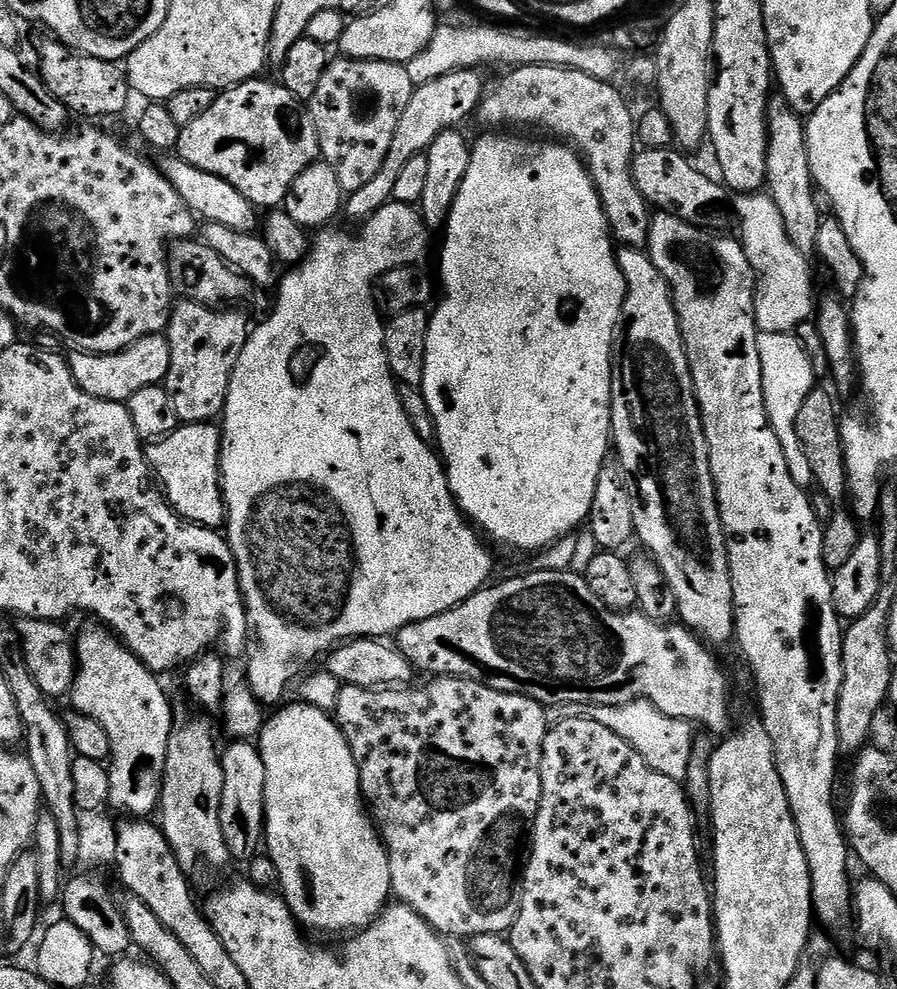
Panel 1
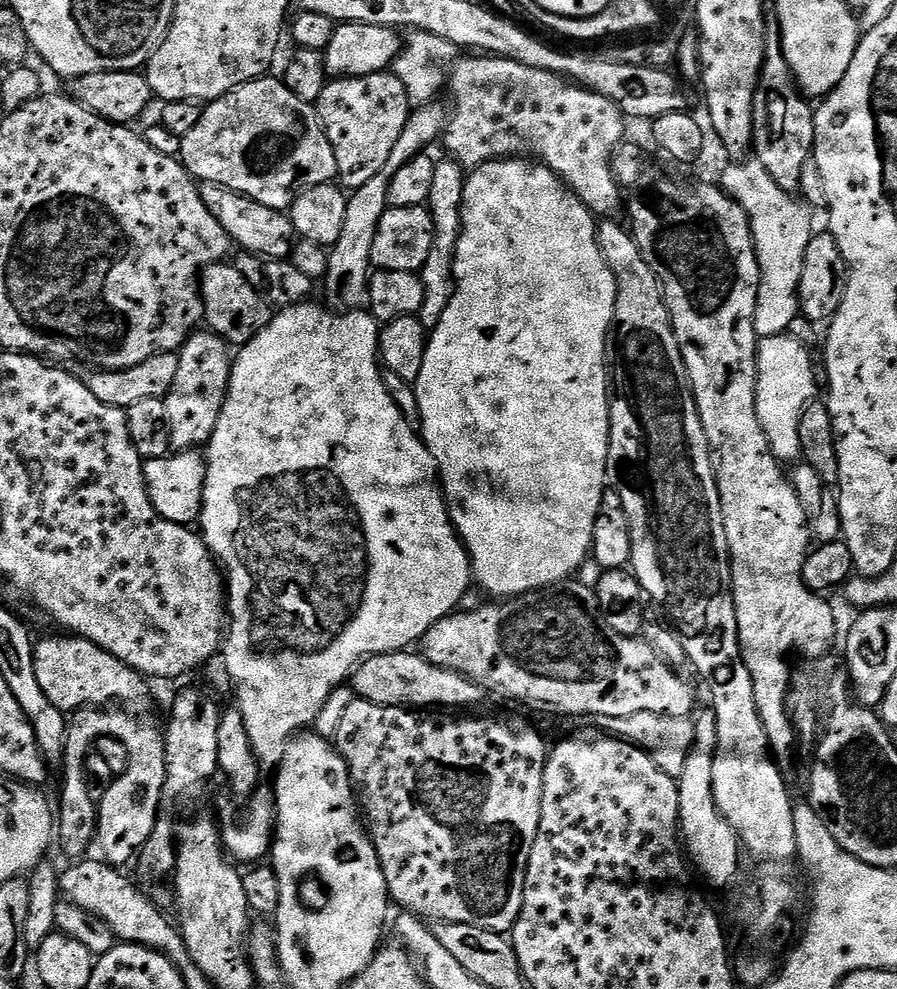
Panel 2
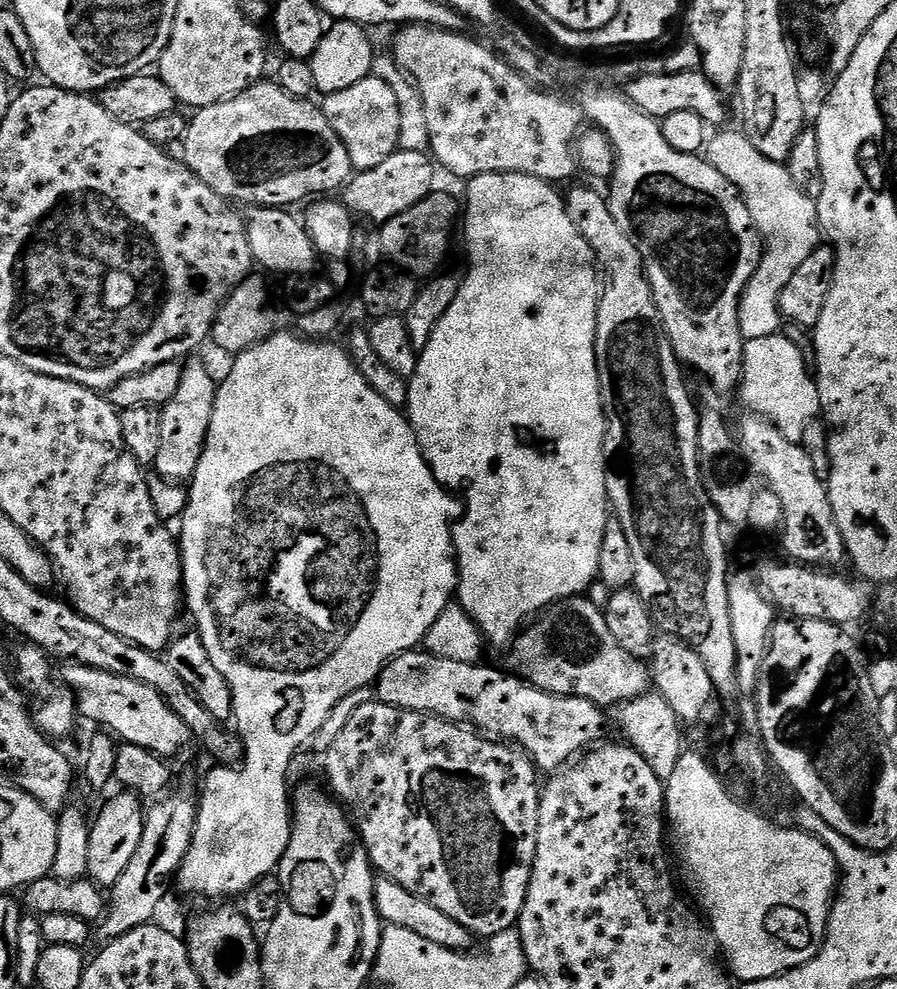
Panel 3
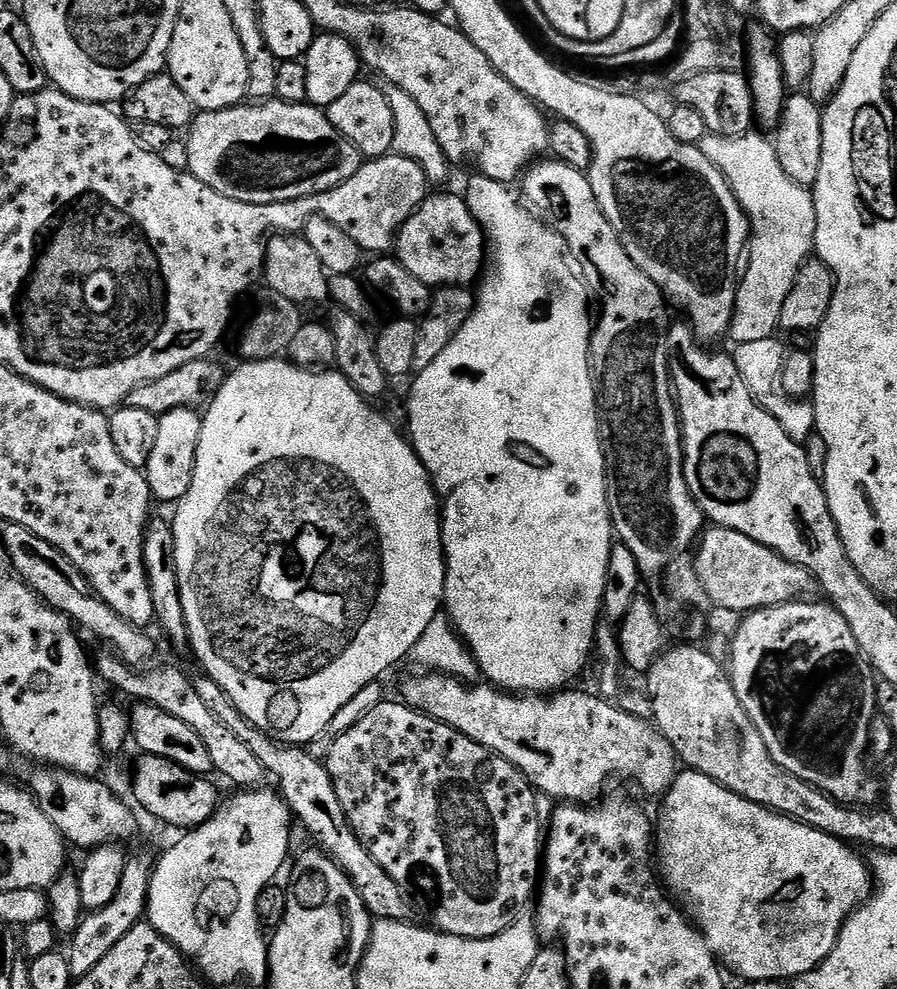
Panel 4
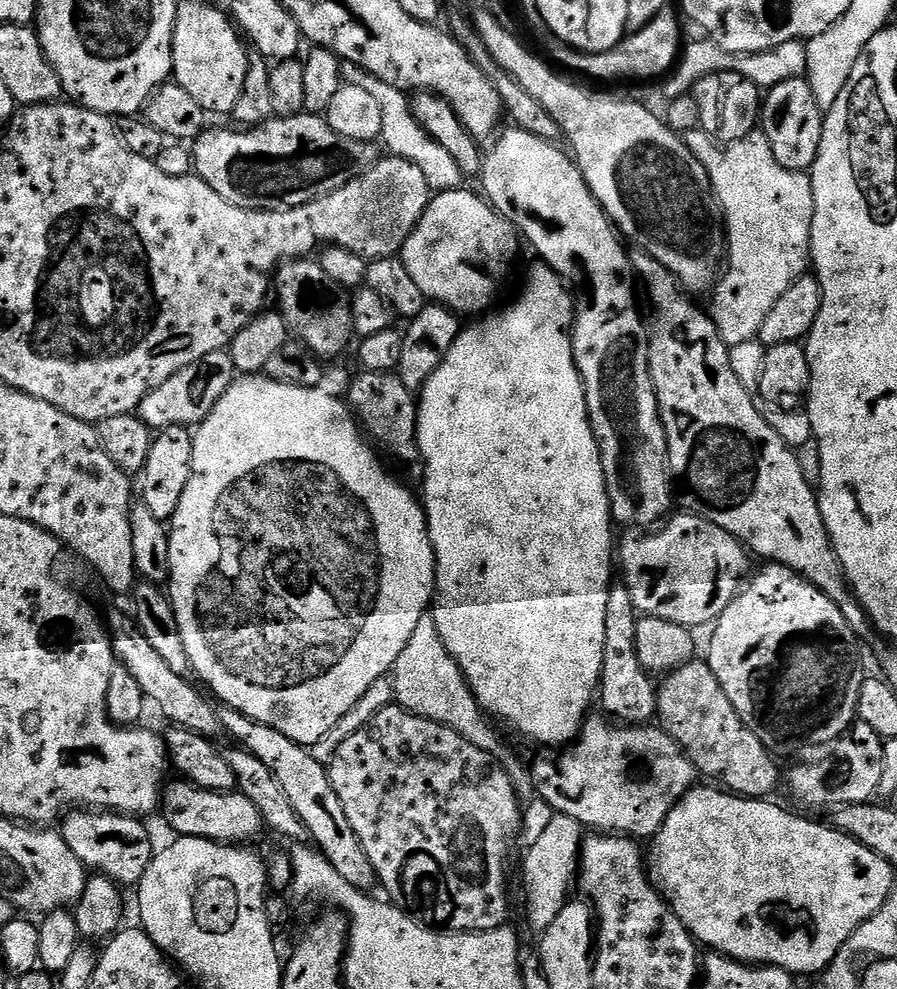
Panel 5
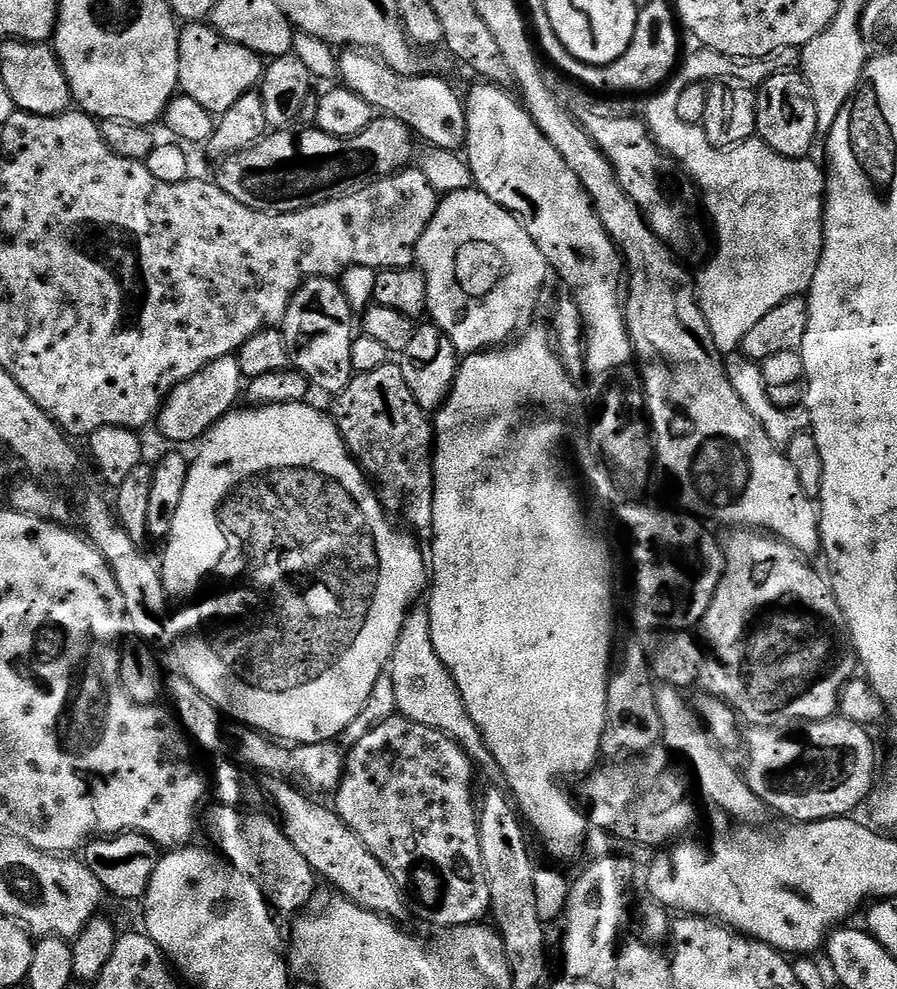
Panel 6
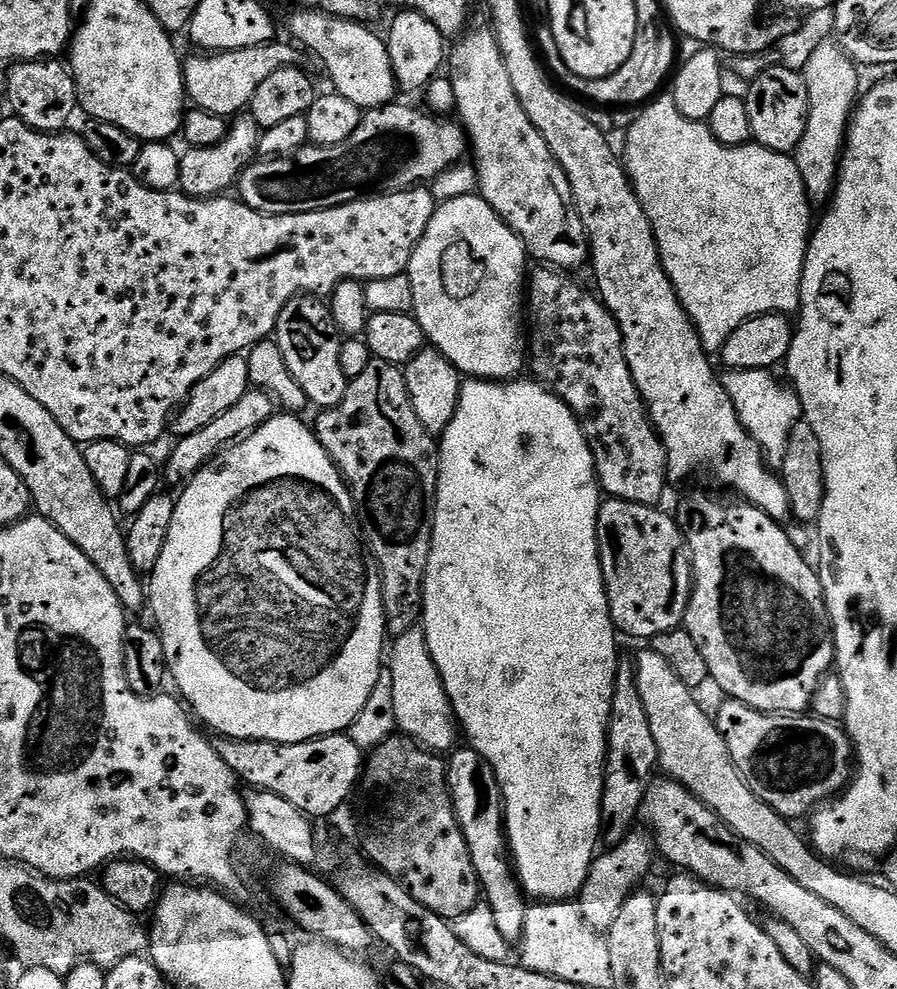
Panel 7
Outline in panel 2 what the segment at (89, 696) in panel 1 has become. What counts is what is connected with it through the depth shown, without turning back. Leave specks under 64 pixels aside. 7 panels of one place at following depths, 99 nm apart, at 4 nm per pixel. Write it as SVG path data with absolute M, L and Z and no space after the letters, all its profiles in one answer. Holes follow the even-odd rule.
M89 706L71 713L60 772L83 772L85 758L93 742L103 736L118 738L126 746L128 765L122 775L115 777L109 788L103 789L98 800L96 837L99 855L109 864L130 865L151 836L160 814L163 783L166 782L166 754L164 734L150 720L135 716L135 711Z

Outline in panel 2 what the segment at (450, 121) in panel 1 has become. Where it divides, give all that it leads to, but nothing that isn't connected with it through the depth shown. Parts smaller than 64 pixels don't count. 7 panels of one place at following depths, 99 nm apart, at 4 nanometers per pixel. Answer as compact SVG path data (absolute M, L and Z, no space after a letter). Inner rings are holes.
M440 102L422 104L413 107L408 113L406 126L402 126L402 135L398 138L394 150L390 150L390 158L386 158L386 166L370 178L370 182L358 186L348 196L346 218L342 222L342 234L338 242L328 249L328 269L322 281L324 292L328 295L327 303L333 309L347 314L355 310L368 308L368 278L374 271L372 251L374 250L374 234L378 234L378 222L382 222L382 214L388 211L388 191L392 185L394 174L406 166L416 156L421 155L432 143L441 139L446 127L446 108Z

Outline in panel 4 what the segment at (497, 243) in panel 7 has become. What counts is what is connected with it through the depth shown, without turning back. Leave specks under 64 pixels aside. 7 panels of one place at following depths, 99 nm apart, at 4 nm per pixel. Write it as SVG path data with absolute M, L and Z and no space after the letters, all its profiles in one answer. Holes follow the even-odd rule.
M432 194L397 232L394 255L414 278L422 278L429 286L472 286L481 279L484 264L486 268L486 237L463 195Z

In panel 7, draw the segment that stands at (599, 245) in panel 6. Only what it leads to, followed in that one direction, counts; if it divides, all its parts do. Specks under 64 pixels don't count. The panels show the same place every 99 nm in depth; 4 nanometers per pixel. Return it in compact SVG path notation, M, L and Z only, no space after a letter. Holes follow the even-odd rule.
M491 27L476 28L465 31L455 41L456 49L451 49L446 60L446 76L454 86L456 99L455 111L460 112L458 120L466 129L470 148L476 151L474 167L478 181L479 195L504 220L505 224L524 241L524 247L540 262L547 262L557 270L576 270L585 267L589 259L588 236L580 216L572 206L570 182L562 170L562 166L554 158L550 146L538 134L538 130L526 118L526 110L522 110L522 102L518 102L518 94L514 94L514 86L510 86L510 73L506 70L506 62L500 53L495 31Z

